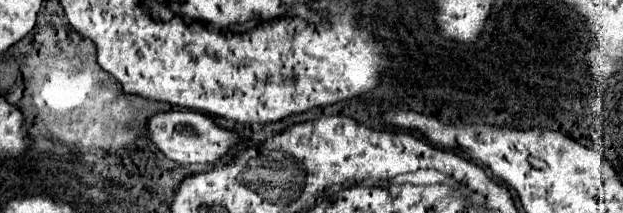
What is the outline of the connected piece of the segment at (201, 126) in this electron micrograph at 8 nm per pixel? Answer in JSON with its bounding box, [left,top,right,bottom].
[148,110,242,164]

